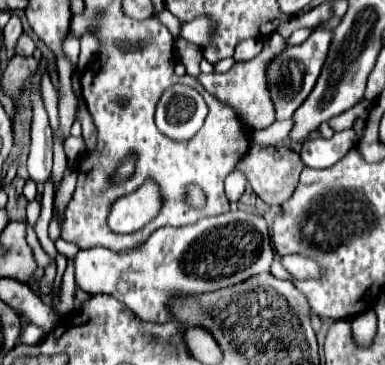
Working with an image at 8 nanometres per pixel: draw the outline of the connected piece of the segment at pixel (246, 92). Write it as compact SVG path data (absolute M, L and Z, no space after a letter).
M271 33L269 39L265 41L263 45L263 51L251 59L251 61L245 61L245 63L235 63L227 73L223 75L217 75L217 73L211 73L211 75L199 75L199 81L203 83L203 87L215 97L219 99L221 103L233 107L237 119L245 125L245 127L251 127L253 131L259 131L259 129L265 129L269 127L273 121L275 121L275 109L271 105L271 97L267 93L267 61L271 61L271 57L275 57L275 53L281 53L285 49L287 41L279 35L279 33Z

